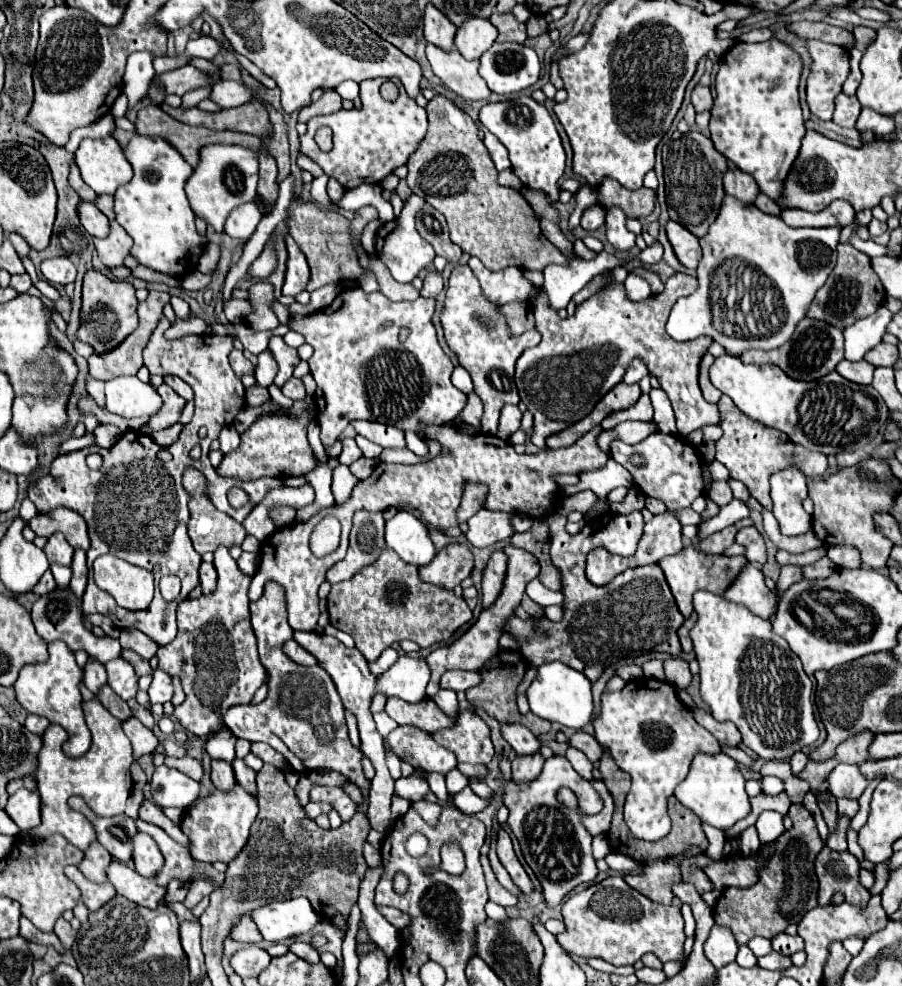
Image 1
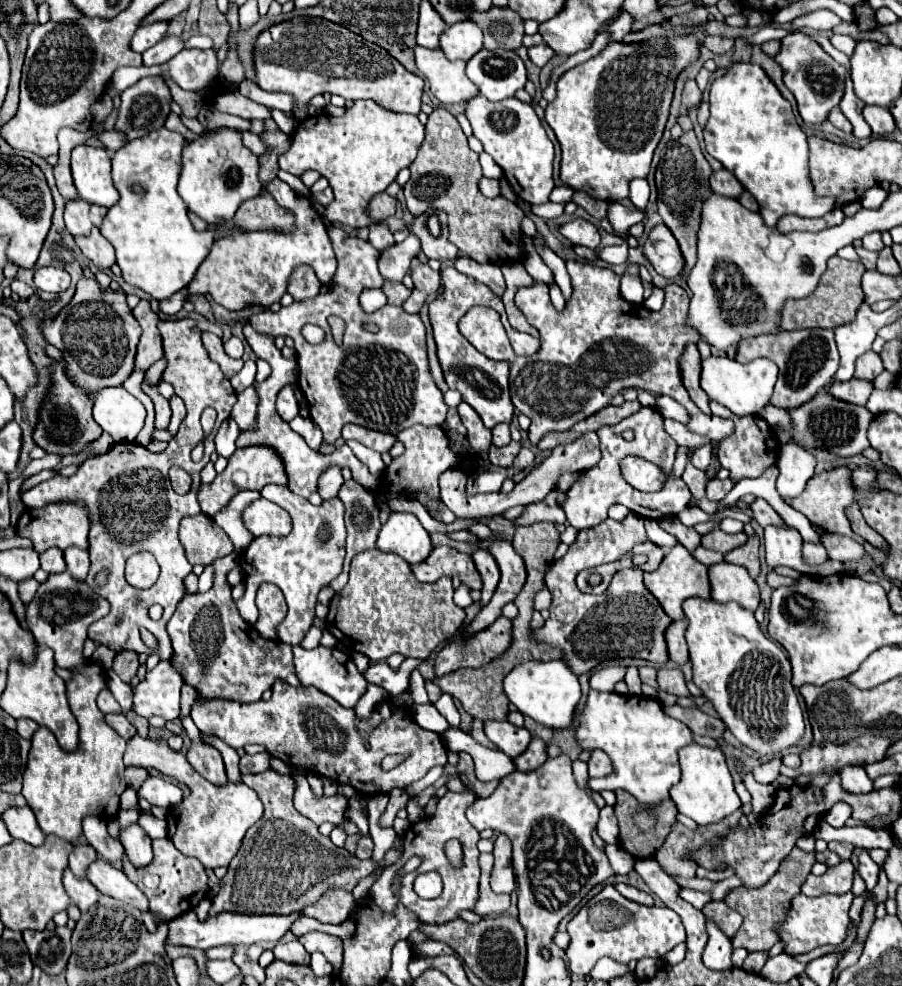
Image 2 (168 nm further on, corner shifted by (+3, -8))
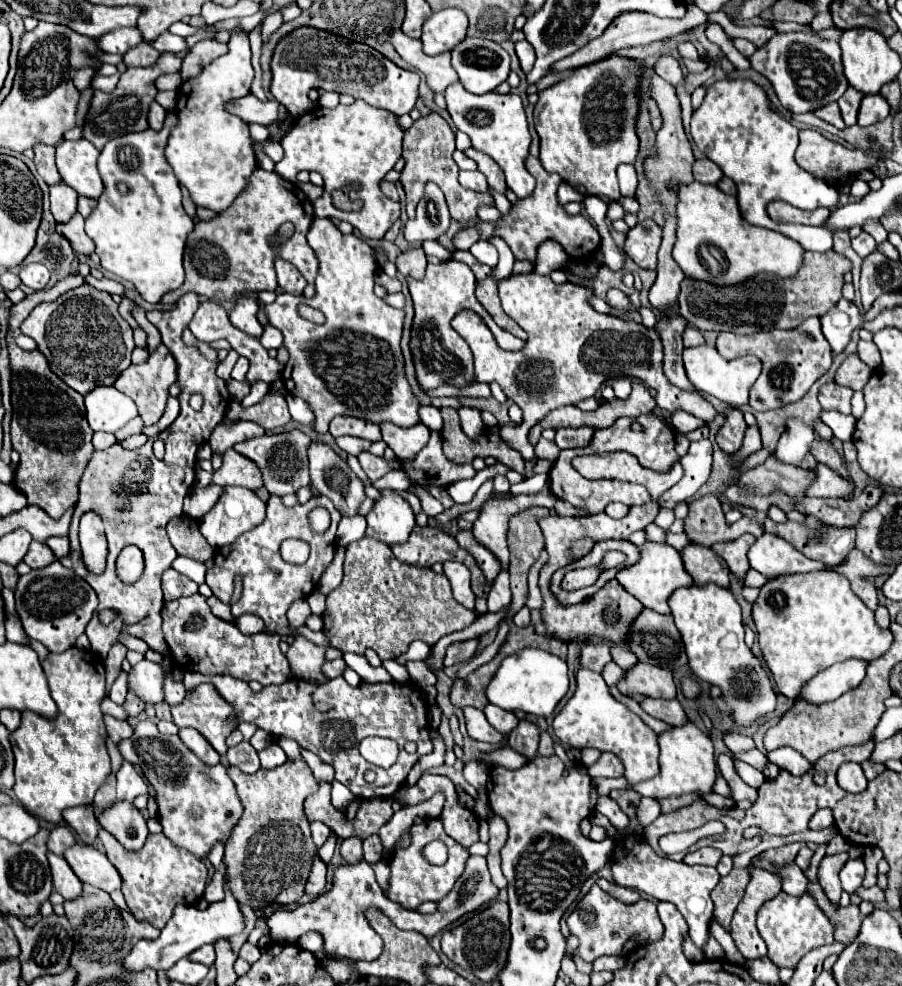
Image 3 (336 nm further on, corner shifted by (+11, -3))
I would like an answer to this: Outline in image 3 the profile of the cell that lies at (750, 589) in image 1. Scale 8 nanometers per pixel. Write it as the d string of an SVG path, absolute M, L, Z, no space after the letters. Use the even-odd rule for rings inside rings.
M689 544L681 552L683 566L687 574L693 578L693 584L717 584L729 588L729 568L727 564L707 546Z

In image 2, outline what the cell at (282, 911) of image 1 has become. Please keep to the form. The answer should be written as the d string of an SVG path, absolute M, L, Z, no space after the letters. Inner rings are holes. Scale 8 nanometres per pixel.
M193 911L183 913L181 917L173 919L169 923L169 941L175 945L187 945L197 949L209 949L217 945L275 945L281 941L281 937L291 931L293 921L301 917L301 913L289 913L289 915L241 915L241 913L219 913L217 917L209 917L205 921L199 921Z

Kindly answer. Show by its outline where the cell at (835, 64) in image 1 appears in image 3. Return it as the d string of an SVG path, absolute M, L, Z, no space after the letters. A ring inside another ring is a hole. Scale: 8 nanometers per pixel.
M775 34L767 44L757 48L753 56L749 56L749 62L755 72L765 76L773 84L781 106L793 114L813 112L825 104L831 104L839 100L849 88L849 82L843 74L839 44L835 40L825 40L815 34Z

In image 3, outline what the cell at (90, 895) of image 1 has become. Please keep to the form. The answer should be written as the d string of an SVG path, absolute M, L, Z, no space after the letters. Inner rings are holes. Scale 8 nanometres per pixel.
M47 852L49 858L49 866L51 866L51 876L53 876L53 888L65 898L65 900L73 900L81 894L83 884L77 880L77 876L73 876L73 870L69 868L69 864L65 864L63 856L57 856L53 852Z

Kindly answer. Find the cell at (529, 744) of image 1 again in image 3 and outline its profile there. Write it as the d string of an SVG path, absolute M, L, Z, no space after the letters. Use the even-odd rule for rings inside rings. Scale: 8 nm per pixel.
M465 706L461 708L463 710L463 716L465 716L465 726L467 726L467 734L473 738L473 740L481 740L481 742L501 742L503 740L503 734L497 732L485 718L483 710L477 710L477 708L471 708L471 706Z

